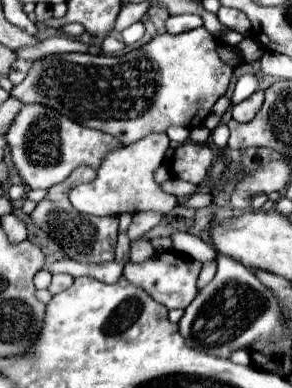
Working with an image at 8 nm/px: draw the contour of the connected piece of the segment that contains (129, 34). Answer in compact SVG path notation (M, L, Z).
M135 22L133 26L129 26L129 28L125 28L125 30L121 32L121 38L123 38L123 42L125 42L125 44L133 44L133 42L141 40L143 32L145 32L143 22Z

